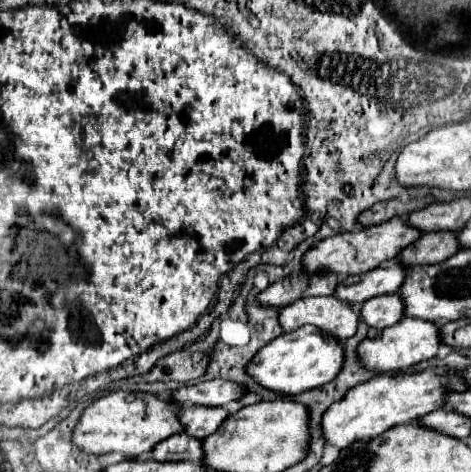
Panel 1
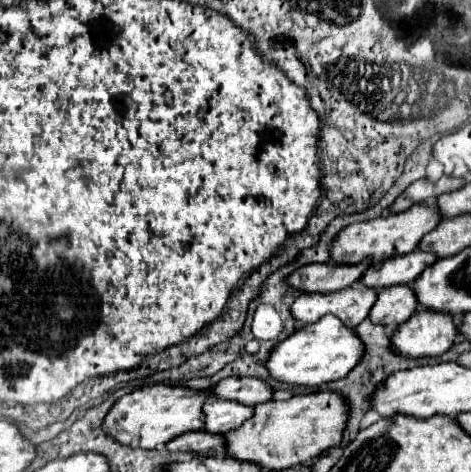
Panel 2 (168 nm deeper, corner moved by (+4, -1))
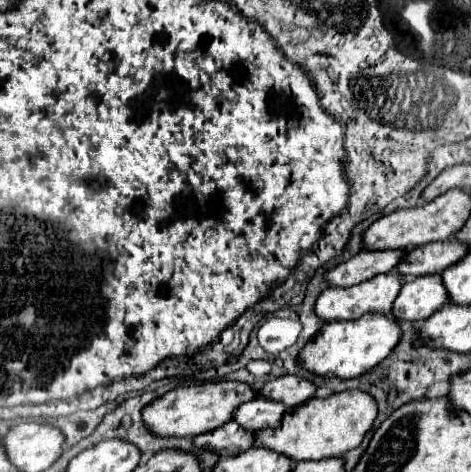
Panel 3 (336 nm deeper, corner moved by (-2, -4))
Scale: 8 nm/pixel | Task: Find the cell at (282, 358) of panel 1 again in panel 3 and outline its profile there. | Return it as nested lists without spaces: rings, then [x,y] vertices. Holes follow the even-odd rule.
[[[367,313],[353,321],[331,321],[323,325],[323,329],[303,347],[299,361],[307,371],[315,375],[329,373],[339,379],[353,379],[387,359],[387,355],[391,355],[391,351],[399,343],[401,335],[403,331],[399,327],[399,321],[389,315]]]

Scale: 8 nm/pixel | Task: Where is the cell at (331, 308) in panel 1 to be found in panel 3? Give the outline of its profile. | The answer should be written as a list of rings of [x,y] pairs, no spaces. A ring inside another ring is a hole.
[[[389,271],[387,275],[375,275],[375,279],[369,279],[365,283],[353,285],[353,287],[327,287],[315,305],[315,313],[325,319],[325,321],[339,321],[339,319],[359,319],[361,315],[365,315],[367,311],[381,311],[387,313],[393,307],[395,297],[399,295],[401,287],[403,287],[405,277],[403,275],[395,275],[395,271]]]

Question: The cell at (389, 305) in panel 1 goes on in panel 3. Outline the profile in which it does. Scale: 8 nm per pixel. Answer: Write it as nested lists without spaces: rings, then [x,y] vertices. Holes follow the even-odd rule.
[[[441,275],[415,277],[413,281],[403,283],[401,293],[397,295],[391,313],[397,319],[421,321],[433,315],[439,307],[447,303],[447,289],[443,287]]]

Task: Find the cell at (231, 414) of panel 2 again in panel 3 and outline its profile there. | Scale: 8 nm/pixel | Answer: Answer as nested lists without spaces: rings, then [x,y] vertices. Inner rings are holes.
[[[255,397],[235,411],[235,421],[249,431],[275,429],[283,421],[285,411],[287,407],[283,407],[283,403],[275,403],[273,399],[265,397]]]

